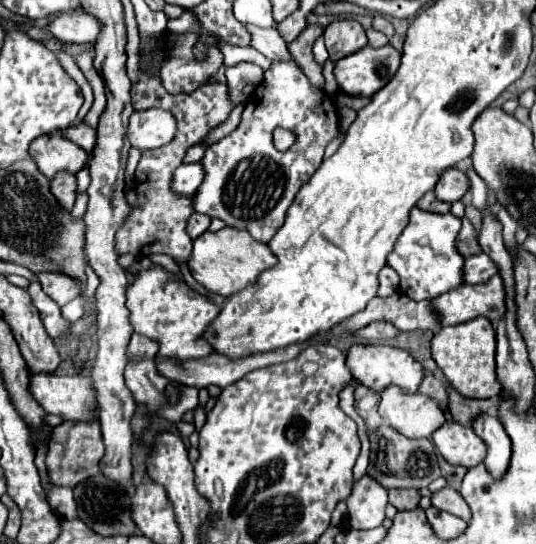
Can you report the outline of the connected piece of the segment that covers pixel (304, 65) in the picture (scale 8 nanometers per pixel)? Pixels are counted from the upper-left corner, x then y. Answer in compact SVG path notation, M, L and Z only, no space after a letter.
M308 25L308 27L304 29L304 33L288 45L294 61L300 65L300 69L304 71L304 75L310 79L312 85L316 85L316 87L320 87L320 89L324 87L324 77L322 77L322 73L320 73L322 67L314 61L312 45L314 45L314 41L316 41L322 33L324 33L324 27L322 27L322 25Z

